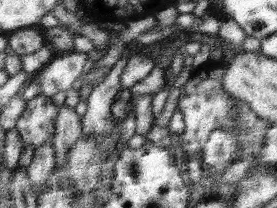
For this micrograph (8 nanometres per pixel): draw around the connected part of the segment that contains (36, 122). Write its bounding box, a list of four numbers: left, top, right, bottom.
[17,93,62,151]

